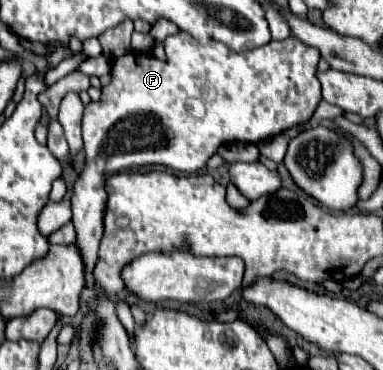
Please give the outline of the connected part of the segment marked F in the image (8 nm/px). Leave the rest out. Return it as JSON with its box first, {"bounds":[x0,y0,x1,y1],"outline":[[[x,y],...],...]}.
{"bounds":[73,30,321,288],"outline":[[[179,30],[177,34],[173,36],[167,36],[165,38],[165,56],[167,60],[159,60],[157,56],[153,54],[147,54],[147,52],[137,52],[137,50],[131,50],[119,58],[115,58],[115,62],[111,64],[111,82],[107,86],[103,86],[103,94],[101,94],[101,102],[89,102],[85,106],[85,116],[83,116],[83,142],[85,142],[85,154],[87,154],[87,162],[85,162],[85,168],[81,170],[81,178],[75,182],[75,196],[73,196],[73,226],[75,226],[75,232],[77,232],[77,240],[75,240],[75,246],[79,248],[79,254],[83,258],[83,264],[85,264],[85,286],[87,288],[95,288],[95,276],[93,276],[93,270],[95,270],[95,264],[97,264],[97,250],[99,250],[99,240],[101,240],[101,234],[103,234],[103,210],[105,210],[105,200],[107,200],[107,194],[105,194],[105,188],[101,182],[101,178],[113,174],[113,172],[121,172],[125,168],[133,168],[133,166],[151,166],[151,164],[161,164],[161,166],[167,166],[167,168],[173,168],[173,170],[179,170],[179,172],[187,172],[187,174],[195,174],[199,170],[203,170],[209,162],[209,158],[223,146],[223,144],[231,144],[231,142],[249,142],[249,144],[257,144],[259,140],[267,140],[267,138],[273,138],[277,134],[281,134],[283,130],[299,124],[299,122],[307,122],[313,112],[317,110],[319,102],[321,102],[321,84],[315,76],[317,72],[317,62],[321,58],[321,54],[313,48],[313,46],[307,46],[303,44],[299,38],[291,36],[287,40],[271,40],[269,44],[265,46],[259,46],[259,48],[253,48],[253,50],[233,50],[229,48],[227,44],[223,42],[209,42],[209,44],[203,44],[199,40],[195,40],[189,32],[185,30]]]}

